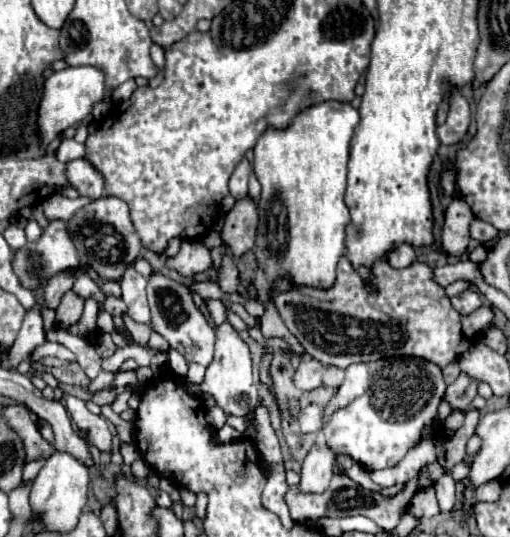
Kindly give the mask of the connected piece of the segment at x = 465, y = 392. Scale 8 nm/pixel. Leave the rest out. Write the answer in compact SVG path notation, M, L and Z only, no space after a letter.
M461 374L453 384L447 386L447 392L443 396L445 402L449 402L451 410L465 410L471 406L471 400L477 396L477 382L469 376Z

